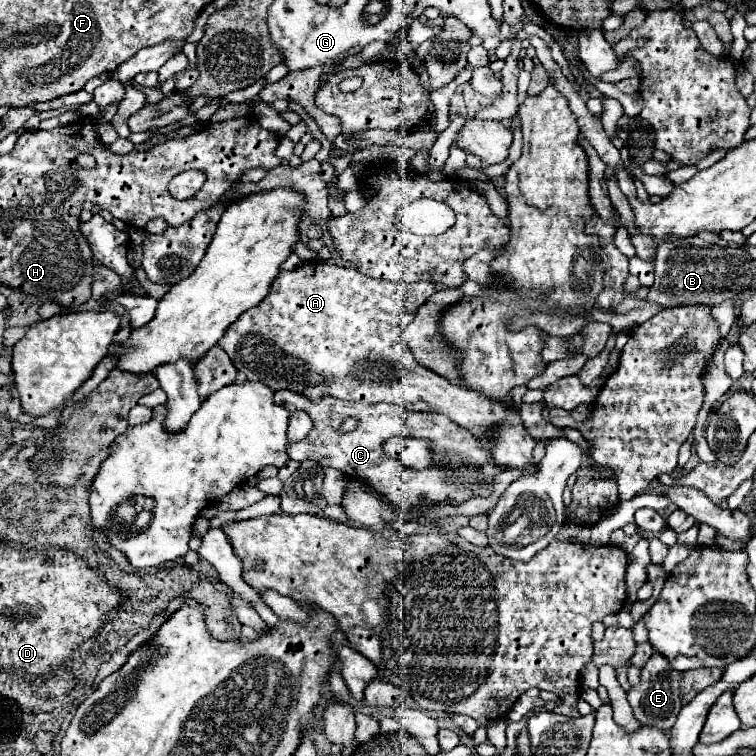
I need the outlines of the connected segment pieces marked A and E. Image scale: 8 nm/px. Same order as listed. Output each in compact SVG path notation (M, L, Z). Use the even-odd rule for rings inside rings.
M303 262L295 270L281 272L275 284L271 286L269 296L259 306L245 310L239 316L239 320L235 320L225 330L217 346L221 346L227 352L237 372L241 372L249 380L265 382L273 390L289 388L315 398L331 394L337 398L367 402L367 404L391 402L407 410L441 412L449 416L453 422L457 422L459 426L467 428L475 438L487 438L489 432L485 432L485 428L489 428L489 424L499 424L497 432L491 434L493 460L505 470L519 470L523 476L535 474L537 470L537 464L533 462L535 438L523 426L519 412L522 403L529 404L543 400L543 391L528 390L520 404L507 407L501 402L485 398L479 392L465 390L459 384L451 384L439 374L419 366L413 360L409 346L401 340L401 328L405 328L415 318L417 308L423 302L427 302L433 292L435 292L435 286L431 282L413 282L413 284L387 282L387 280L367 278L365 274L359 274L353 266L335 266L327 262Z
M653 652L653 656L649 658L649 662L643 666L641 670L641 682L637 686L633 686L633 690L627 692L627 700L633 708L633 714L639 722L649 724L649 726L657 726L661 730L671 730L671 726L677 720L677 714L681 710L681 700L679 700L679 680L681 674L679 670L671 670L667 666L667 658L663 658L663 654Z

